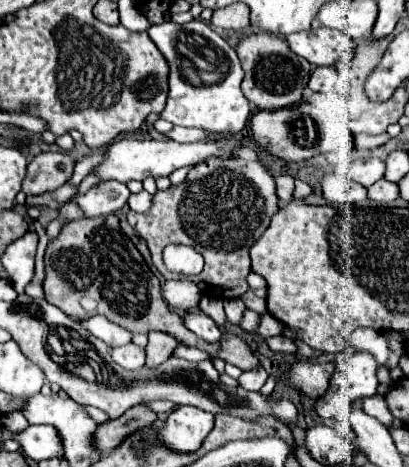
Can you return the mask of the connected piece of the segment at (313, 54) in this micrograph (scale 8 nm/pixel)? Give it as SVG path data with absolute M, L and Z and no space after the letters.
M322 27L314 33L300 31L286 37L290 49L312 65L334 65L342 55L354 53L354 43L338 29Z

